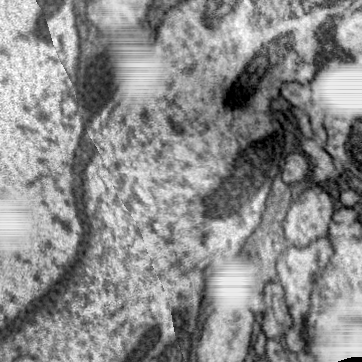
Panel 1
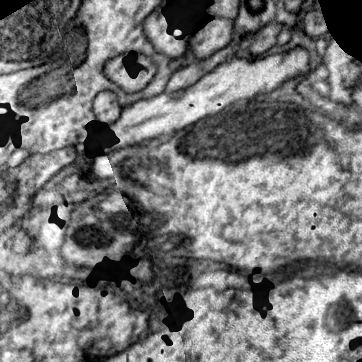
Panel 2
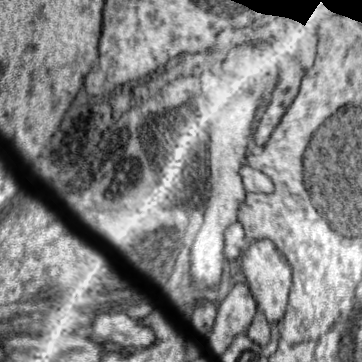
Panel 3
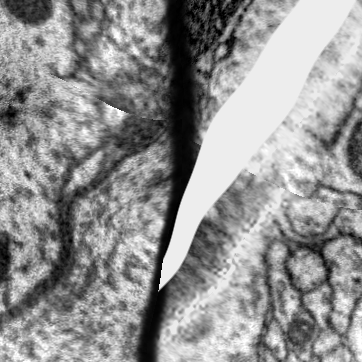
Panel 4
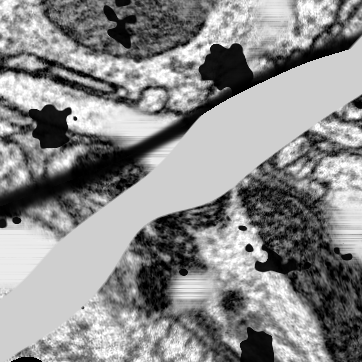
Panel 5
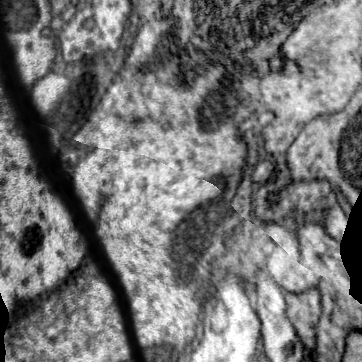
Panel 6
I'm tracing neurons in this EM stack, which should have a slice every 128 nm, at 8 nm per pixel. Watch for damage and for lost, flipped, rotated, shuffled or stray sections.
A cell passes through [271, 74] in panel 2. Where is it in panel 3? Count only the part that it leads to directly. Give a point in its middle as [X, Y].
[228, 144]

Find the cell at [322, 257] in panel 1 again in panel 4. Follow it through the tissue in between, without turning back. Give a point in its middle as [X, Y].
[318, 301]

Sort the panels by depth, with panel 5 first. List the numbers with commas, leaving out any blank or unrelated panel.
5, 3, 2, 4, 6, 1

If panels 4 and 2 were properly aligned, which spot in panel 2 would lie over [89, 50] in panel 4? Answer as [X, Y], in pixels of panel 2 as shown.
[117, 340]

